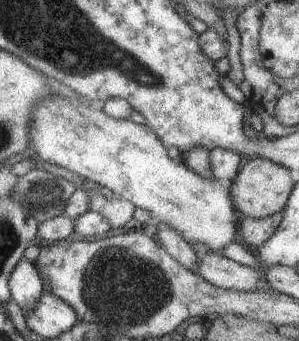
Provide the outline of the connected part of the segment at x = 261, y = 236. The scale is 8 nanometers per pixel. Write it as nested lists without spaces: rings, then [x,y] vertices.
[[[281,212],[262,219],[241,217],[238,227],[240,243],[245,247],[251,245],[251,247],[259,248],[276,233],[282,220]]]

